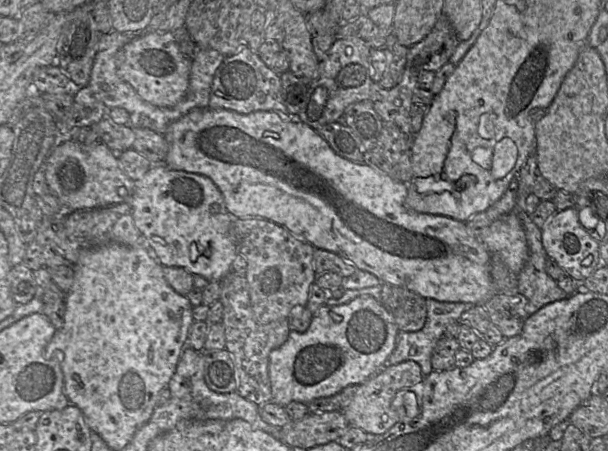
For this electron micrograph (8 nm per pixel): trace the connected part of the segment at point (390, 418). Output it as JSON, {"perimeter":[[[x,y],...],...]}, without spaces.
{"perimeter":[[[404,361],[396,365],[385,365],[375,375],[358,385],[350,402],[342,409],[349,427],[359,428],[365,433],[382,435],[399,421],[398,412],[392,409],[392,399],[400,390],[409,390],[417,398],[419,413],[422,404],[422,384],[425,376],[420,366],[413,361]]]}

